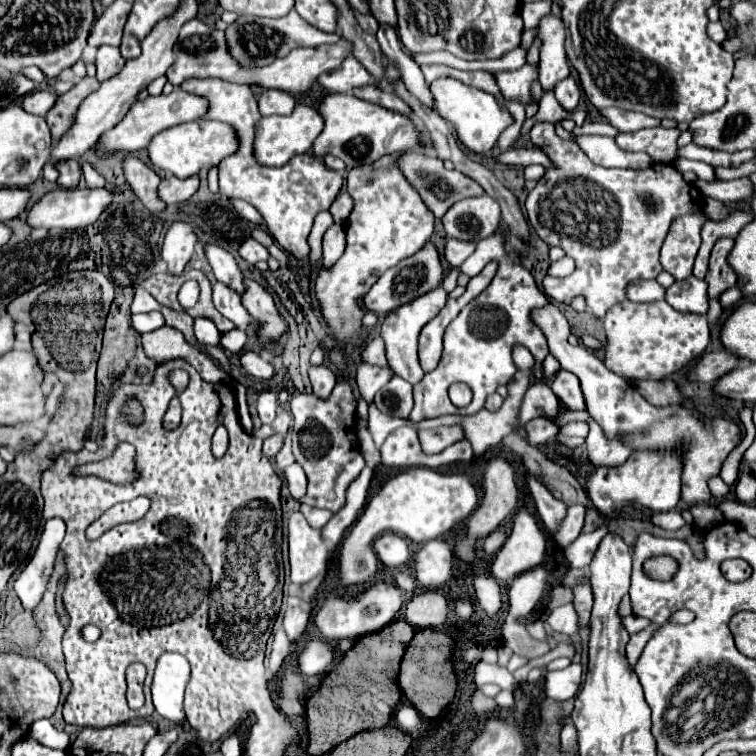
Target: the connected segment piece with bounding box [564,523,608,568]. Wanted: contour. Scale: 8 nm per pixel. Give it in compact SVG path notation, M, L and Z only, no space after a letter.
M603 523L595 531L581 534L564 552L570 567L587 568L607 533L607 525Z

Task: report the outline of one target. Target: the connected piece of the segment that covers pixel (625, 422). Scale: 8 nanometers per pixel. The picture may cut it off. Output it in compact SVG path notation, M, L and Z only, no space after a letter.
M545 305L545 309L533 309L533 323L543 329L549 353L561 363L563 369L575 373L581 381L581 391L585 395L589 415L605 429L607 437L621 437L621 441L629 441L633 451L683 451L681 453L681 501L687 505L709 503L709 479L717 477L729 453L741 443L741 429L727 419L713 417L703 421L697 411L687 409L683 405L667 405L655 407L645 401L631 385L627 385L619 375L605 369L605 363L587 347L569 345L569 323L565 315L553 305Z

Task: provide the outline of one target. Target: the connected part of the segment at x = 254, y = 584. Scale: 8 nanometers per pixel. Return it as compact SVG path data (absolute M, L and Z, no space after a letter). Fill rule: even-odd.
M171 361L169 367L163 367L163 363L157 365L151 383L145 383L145 385L121 383L121 385L117 387L117 391L113 391L113 395L109 397L107 413L105 413L104 430L105 434L102 440L107 441L107 449L99 447L95 453L83 451L83 455L81 455L81 450L78 452L62 452L55 459L55 463L41 475L41 495L43 495L44 499L42 518L49 519L57 515L57 517L61 517L66 524L66 534L63 543L61 543L61 547L59 547L59 551L61 551L63 557L65 557L65 569L67 569L67 579L65 579L65 587L63 587L63 605L65 605L65 611L67 611L67 615L69 615L69 627L67 627L67 631L65 631L65 635L63 635L63 653L65 653L67 675L69 675L69 679L71 679L71 693L67 695L67 701L65 701L65 705L63 705L63 719L65 719L67 725L77 725L77 727L109 727L109 725L117 725L117 721L113 721L113 717L120 717L120 724L131 721L131 719L135 719L135 717L149 717L151 711L153 711L149 687L151 687L155 663L157 663L157 659L159 659L163 653L181 653L183 657L187 657L187 661L189 661L189 665L191 665L191 679L189 679L187 689L185 689L185 719L187 719L187 723L189 723L195 731L199 731L199 737L201 737L201 739L205 739L205 741L217 741L217 739L225 737L225 735L233 729L233 725L235 725L239 719L243 719L249 711L252 711L253 713L253 709L257 709L259 705L272 701L268 682L265 678L264 658L265 643L267 643L267 639L269 639L269 635L271 635L275 617L277 617L279 609L281 609L281 597L283 597L281 591L283 591L283 577L285 577L285 569L283 569L283 561L281 561L281 537L283 537L283 533L281 533L281 503L279 503L281 479L277 477L277 473L275 473L275 469L273 469L273 463L263 455L263 451L261 451L261 439L255 437L255 435L247 435L247 433L241 429L239 417L237 417L237 407L235 407L235 397L233 397L231 389L223 387L223 383L207 383L207 381L203 381L203 379L199 377L199 373L197 373L193 367L185 367L185 363L181 363L181 361ZM175 367L185 369L185 371L189 373L189 377L191 377L191 379L189 379L189 387L180 394L178 394L175 389L171 391L171 389L169 389L171 385L169 385L169 381L167 381L167 373L169 373L171 369L175 369ZM166 391L171 391L171 393L179 395L181 402L181 425L175 430L165 429L162 425L162 421L161 423L158 423L157 419L150 421L150 424L149 419L146 421L146 416L149 414L149 407L147 407L149 395L147 395L147 393L153 393L153 395L161 397L163 393L166 395ZM127 395L135 395L144 409L144 420L139 425L132 425L128 421L119 421L119 417L117 417L117 409L119 409L119 405L123 403L123 399L125 399ZM217 425L225 425L227 431L229 431L229 449L227 449L227 453L225 453L221 459L215 459L215 457L211 455L211 449L209 449L209 447L211 447L211 435L215 433ZM121 441L127 441L127 443L131 443L131 445L135 447L137 479L135 479L133 483L115 485L115 483L105 481L105 479L99 479L99 477L95 477L95 475L89 475L89 477L73 477L73 475L71 475L71 469L73 469L75 465L81 465L81 463L87 463L87 461L99 461L101 457L109 455L109 451L115 449L117 443L121 443ZM139 495L145 495L145 497L151 499L151 509L143 515L143 519L139 519L139 521L135 521L135 523L115 525L113 529L109 529L107 533L103 533L103 535L101 535L99 539L95 539L95 541L89 541L89 539L85 537L85 529L93 523L93 519L99 519L111 505L115 505L115 503L119 503L119 501L135 499L135 497L139 497ZM175 519L181 521L181 523L185 523L185 525L189 525L189 537L185 537L185 541L169 541L169 537L175 539L173 527L171 527L171 521L175 521ZM81 625L97 625L97 627L101 629L99 641L89 643L89 641L81 639L81 629L83 629ZM135 661L139 661L139 663L143 663L143 665L147 667L147 679L145 679L145 705L141 707L141 711L131 711L131 709L125 705L125 689L127 689L127 685L125 685L125 669L127 669L127 665L131 665L131 663L135 663Z

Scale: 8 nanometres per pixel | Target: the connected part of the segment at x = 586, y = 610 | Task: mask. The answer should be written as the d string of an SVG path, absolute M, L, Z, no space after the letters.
M583 583L579 587L575 587L575 599L573 599L573 607L577 611L579 617L579 627L587 627L589 623L589 615L591 615L591 605L593 605L593 595L591 595L591 585Z

